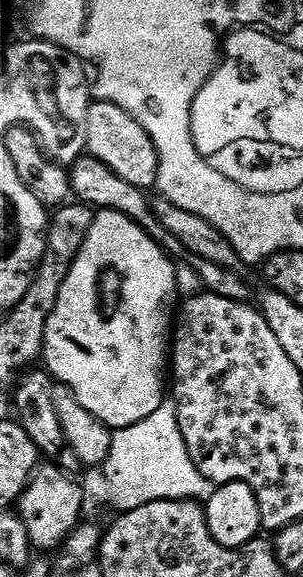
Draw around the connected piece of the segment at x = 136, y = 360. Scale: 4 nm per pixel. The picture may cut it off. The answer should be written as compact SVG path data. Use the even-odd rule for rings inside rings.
M110 209L100 210L93 218L91 231L87 235L87 239L67 275L67 279L63 279L63 287L59 291L55 311L51 311L51 315L45 324L44 368L60 384L67 386L75 395L75 399L79 399L79 403L83 403L83 407L87 407L87 411L91 411L91 415L95 415L110 429L116 431L131 427L135 423L147 419L147 415L154 413L163 403L161 392L164 389L166 392L167 389L167 358L171 353L171 330L175 325L175 310L178 305L177 265L171 260L169 254L160 245L154 243L127 215L116 213Z

